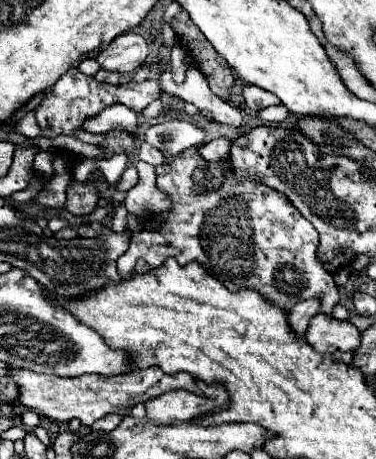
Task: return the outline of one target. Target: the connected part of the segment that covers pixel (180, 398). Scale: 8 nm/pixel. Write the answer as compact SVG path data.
M197 380L197 385L203 395L195 395L193 391L171 391L155 401L147 401L147 419L155 423L189 421L191 417L209 413L227 403L227 393L221 385L207 385L201 380Z

